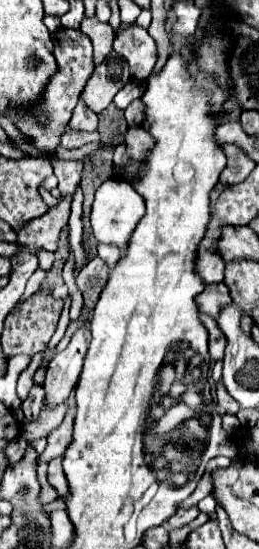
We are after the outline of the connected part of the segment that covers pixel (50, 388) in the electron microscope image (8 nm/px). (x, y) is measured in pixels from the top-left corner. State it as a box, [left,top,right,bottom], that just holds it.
[43,327,87,407]

